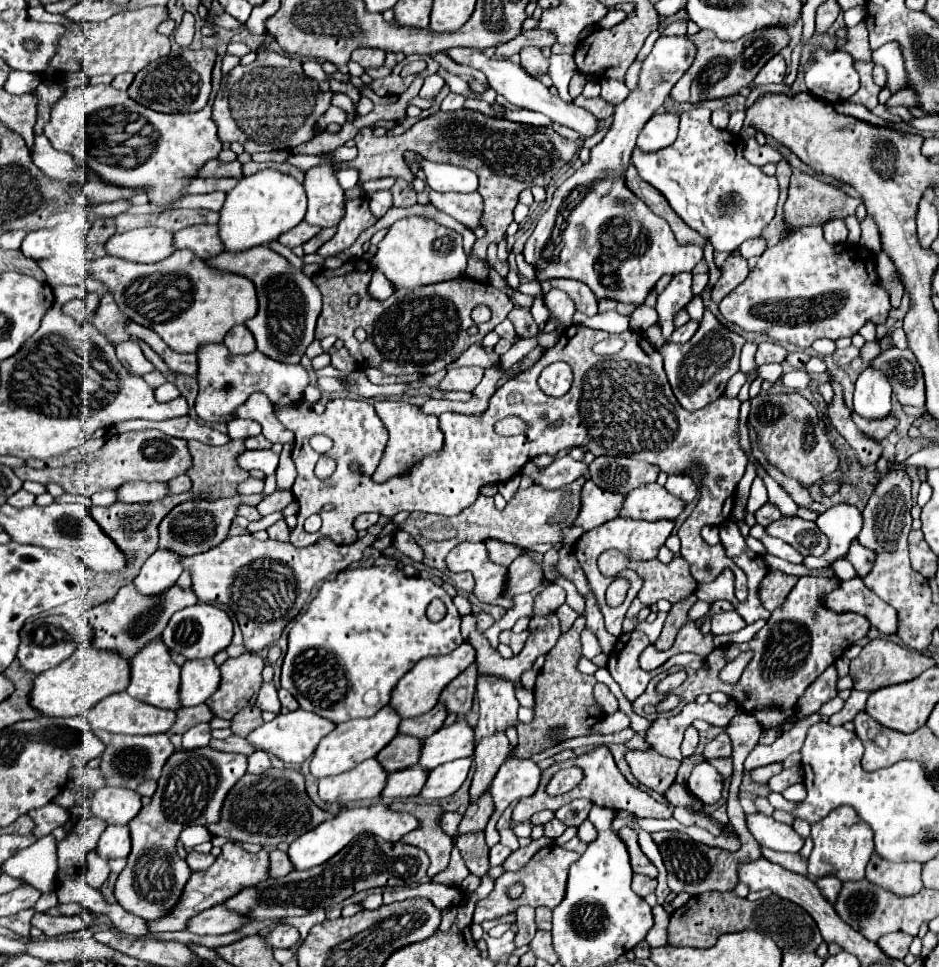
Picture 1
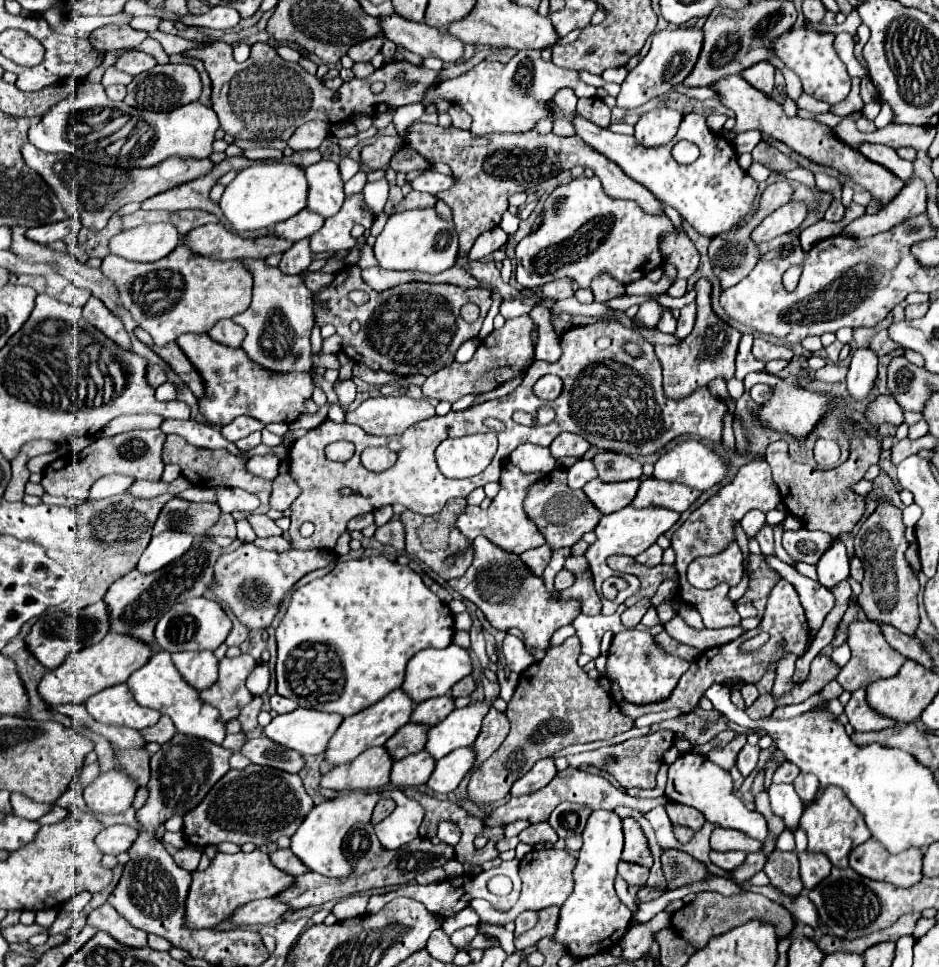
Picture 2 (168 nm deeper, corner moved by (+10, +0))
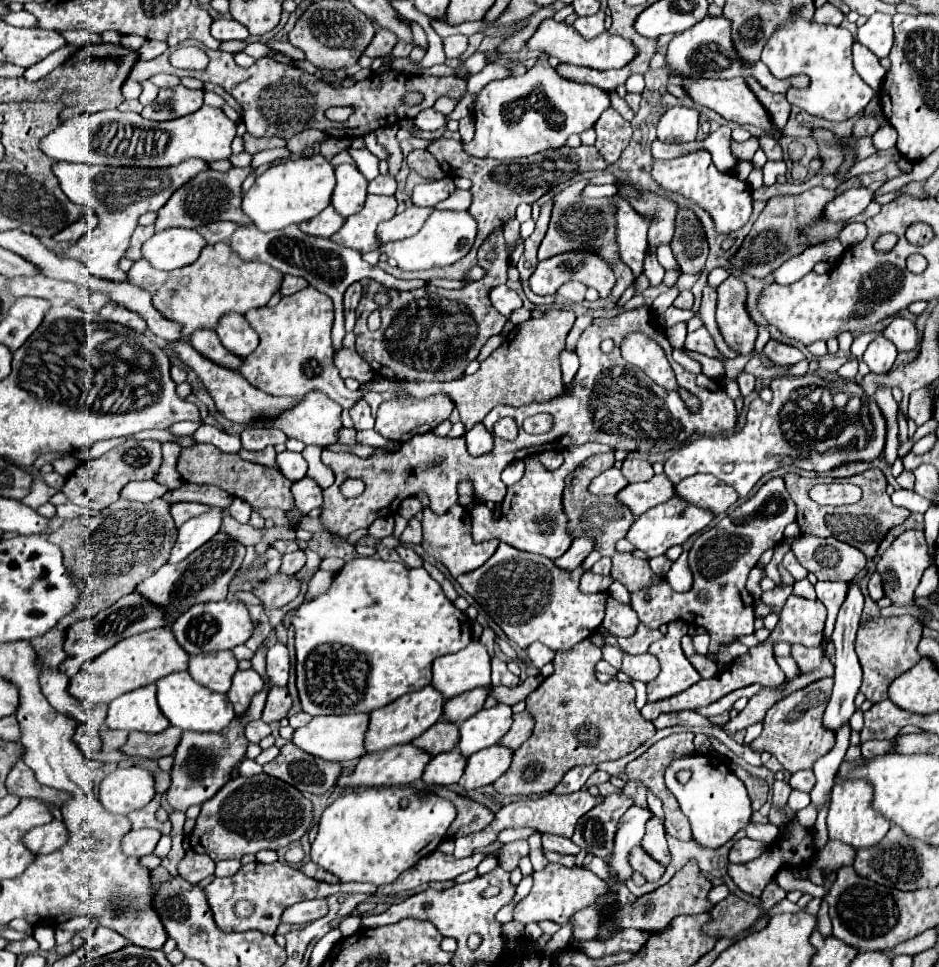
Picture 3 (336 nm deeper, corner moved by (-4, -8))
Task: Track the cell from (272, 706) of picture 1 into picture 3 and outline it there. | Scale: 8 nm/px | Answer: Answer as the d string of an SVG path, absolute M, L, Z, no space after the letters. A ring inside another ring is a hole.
M276 643L268 649L266 655L266 685L272 689L274 685L286 685L290 671L290 657L288 649L282 643Z

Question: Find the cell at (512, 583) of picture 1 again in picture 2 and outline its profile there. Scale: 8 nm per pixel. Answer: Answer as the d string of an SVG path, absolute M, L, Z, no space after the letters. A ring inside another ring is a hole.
M542 545L542 547L536 547L536 549L530 549L526 553L520 555L522 561L538 575L544 573L546 565L550 563L550 557L552 557L552 547L550 545Z

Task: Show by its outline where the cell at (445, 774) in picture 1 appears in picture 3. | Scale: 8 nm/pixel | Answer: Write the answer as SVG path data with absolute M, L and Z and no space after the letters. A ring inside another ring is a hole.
M494 745L494 747L482 749L468 757L464 775L460 777L458 785L464 791L472 791L472 789L490 785L510 767L510 761L512 761L512 751L506 747Z

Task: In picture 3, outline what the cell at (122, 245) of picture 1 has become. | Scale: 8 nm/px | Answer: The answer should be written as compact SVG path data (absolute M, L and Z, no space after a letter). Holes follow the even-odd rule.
M166 229L142 245L142 257L154 269L172 271L196 261L204 245L206 241L194 229Z

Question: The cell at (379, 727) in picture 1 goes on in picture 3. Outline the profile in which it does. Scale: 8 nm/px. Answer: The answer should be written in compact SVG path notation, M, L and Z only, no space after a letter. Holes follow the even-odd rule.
M428 685L420 691L406 693L406 695L398 697L394 703L390 703L382 709L376 709L370 715L370 725L368 725L366 739L364 739L366 753L376 753L376 751L390 749L394 745L406 745L406 743L414 741L416 737L420 737L426 729L430 729L440 719L442 705L444 705L444 697L432 685Z

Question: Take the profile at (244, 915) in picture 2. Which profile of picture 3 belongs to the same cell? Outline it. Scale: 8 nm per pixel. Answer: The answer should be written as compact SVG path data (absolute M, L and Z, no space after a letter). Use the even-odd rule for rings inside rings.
M314 899L314 901L302 901L298 905L290 905L290 909L286 909L282 913L282 923L310 923L314 919L320 919L322 915L326 915L328 911L328 903L326 899Z

